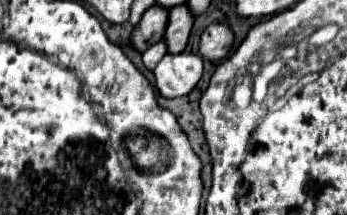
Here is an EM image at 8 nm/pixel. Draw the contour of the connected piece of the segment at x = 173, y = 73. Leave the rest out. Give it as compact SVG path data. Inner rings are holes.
M195 53L165 55L153 69L155 87L163 97L181 97L193 91L203 77L203 59Z

